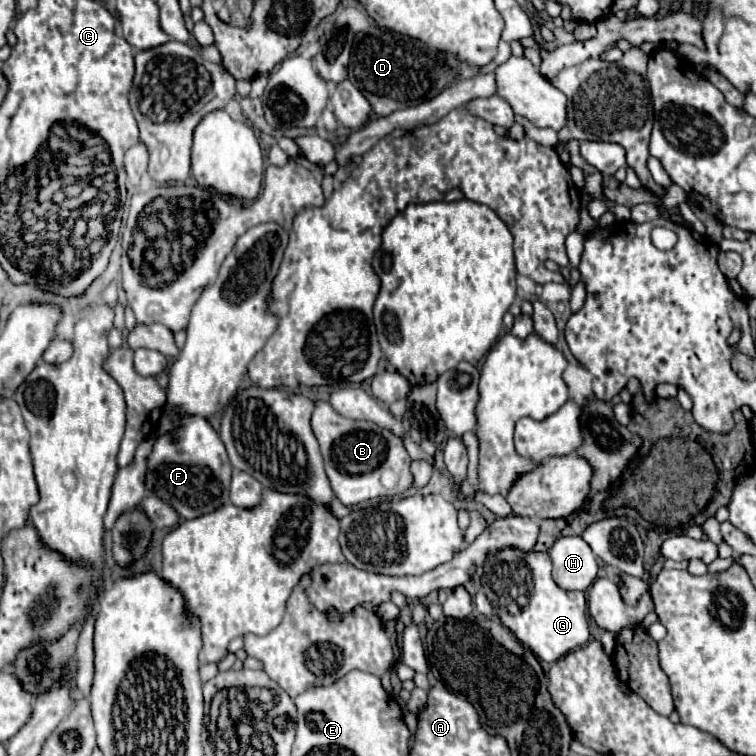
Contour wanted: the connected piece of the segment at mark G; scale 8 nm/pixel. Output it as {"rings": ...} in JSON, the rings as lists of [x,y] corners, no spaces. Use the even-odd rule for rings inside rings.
{"rings":[[[507,547],[489,553],[483,563],[481,585],[499,621],[539,659],[555,663],[569,651],[587,645],[587,599],[583,591],[565,591],[553,581],[551,557],[547,551],[521,551]]]}

